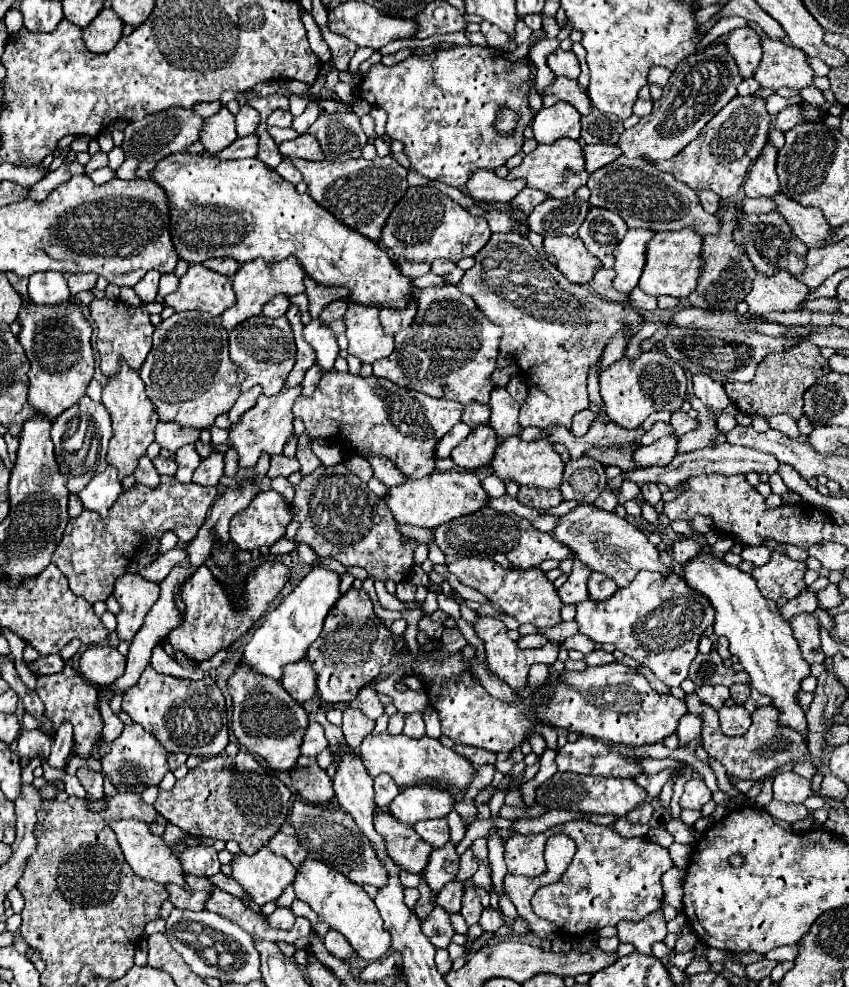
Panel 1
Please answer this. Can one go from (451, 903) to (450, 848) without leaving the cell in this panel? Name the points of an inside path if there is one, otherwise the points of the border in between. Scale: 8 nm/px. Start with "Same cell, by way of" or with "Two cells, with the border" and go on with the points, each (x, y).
Two cells, with the border (437, 895), (448, 882), (451, 882), (452, 880), (456, 879)

